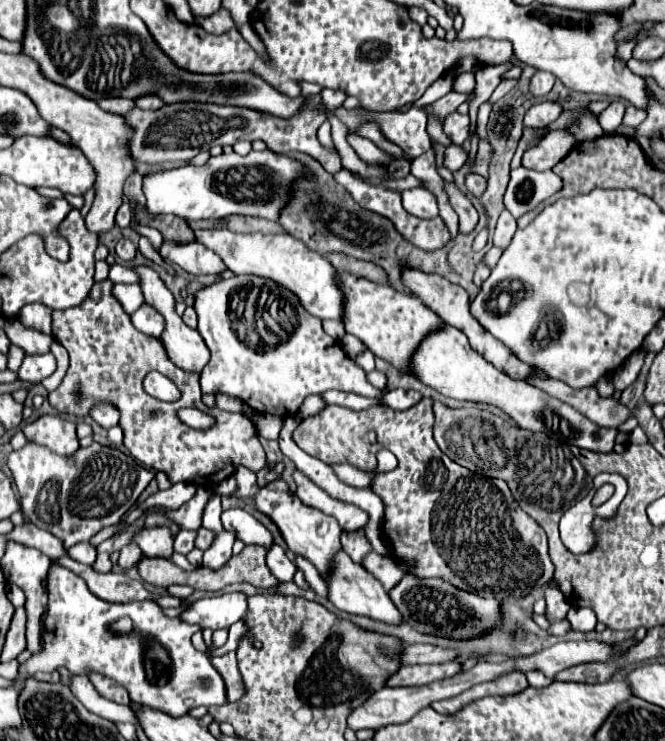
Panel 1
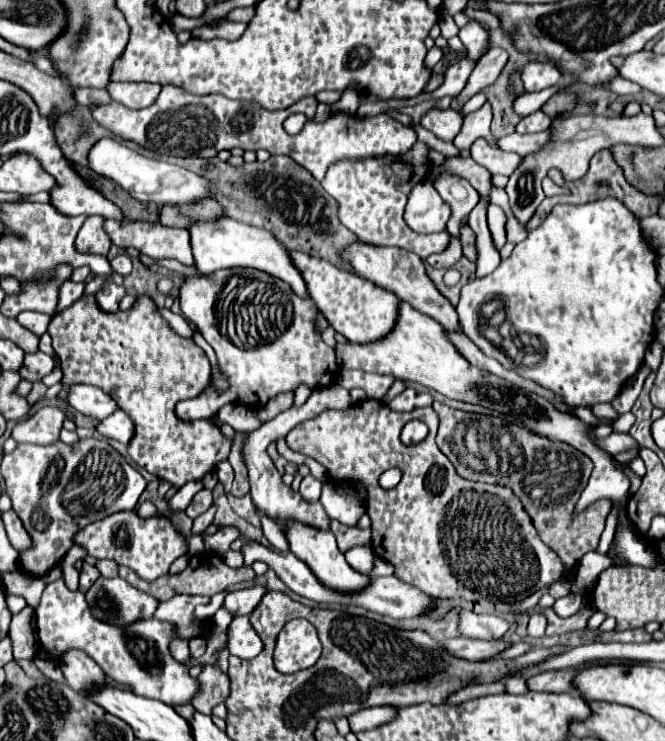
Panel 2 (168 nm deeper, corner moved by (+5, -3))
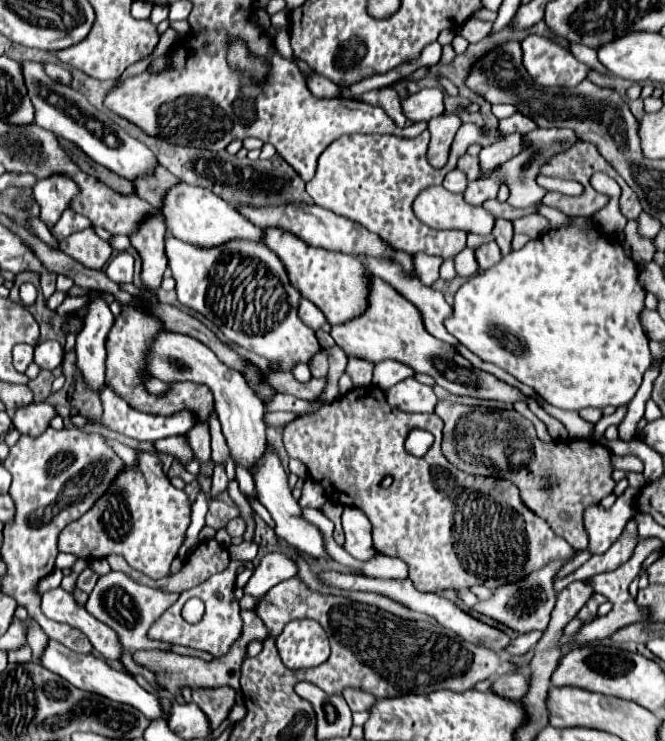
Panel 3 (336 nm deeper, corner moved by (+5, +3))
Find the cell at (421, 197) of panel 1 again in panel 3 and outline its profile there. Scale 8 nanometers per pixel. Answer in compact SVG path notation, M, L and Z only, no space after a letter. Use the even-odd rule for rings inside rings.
M442 186L422 190L414 202L414 212L430 228L456 228L480 236L492 234L496 222L496 218L482 206L470 206L462 194L452 194Z

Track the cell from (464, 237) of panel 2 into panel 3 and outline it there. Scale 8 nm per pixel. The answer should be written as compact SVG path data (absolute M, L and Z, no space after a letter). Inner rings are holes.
M490 242L486 246L480 246L476 250L476 260L480 264L480 270L488 270L490 266L494 266L496 262L500 262L500 248L496 242Z

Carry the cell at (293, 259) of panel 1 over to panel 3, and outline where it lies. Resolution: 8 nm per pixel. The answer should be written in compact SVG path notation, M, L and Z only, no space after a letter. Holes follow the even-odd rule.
M178 182L166 192L162 202L162 214L166 220L166 230L172 236L202 248L220 246L234 238L248 238L254 242L262 242L262 234L264 234L252 222L242 218L234 206L228 206L228 202L218 198L210 190L204 190L200 186L188 186L186 182Z

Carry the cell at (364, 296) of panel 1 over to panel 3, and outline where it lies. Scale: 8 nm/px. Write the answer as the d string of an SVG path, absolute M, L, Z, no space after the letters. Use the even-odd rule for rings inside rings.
M264 228L264 244L280 258L280 262L284 262L284 270L292 286L300 290L302 298L318 306L330 324L342 324L364 312L370 276L358 258L342 252L314 248L282 228Z

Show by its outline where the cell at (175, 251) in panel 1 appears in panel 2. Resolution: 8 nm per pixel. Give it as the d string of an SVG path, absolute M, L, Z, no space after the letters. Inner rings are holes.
M106 220L104 228L118 248L132 246L156 262L172 258L186 266L194 266L188 230L174 230L162 224L146 224L132 220Z

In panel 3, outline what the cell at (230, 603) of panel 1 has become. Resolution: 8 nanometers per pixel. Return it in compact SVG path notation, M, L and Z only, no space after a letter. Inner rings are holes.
M268 552L260 560L252 578L248 580L244 592L252 594L256 600L260 600L270 588L274 588L276 584L280 584L288 578L294 578L296 574L298 574L298 566L290 556L286 556L284 552Z

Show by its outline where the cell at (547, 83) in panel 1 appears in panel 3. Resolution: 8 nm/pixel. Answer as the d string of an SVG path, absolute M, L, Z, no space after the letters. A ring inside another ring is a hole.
M538 34L526 36L522 50L524 68L540 86L578 86L592 70L578 62L570 50Z

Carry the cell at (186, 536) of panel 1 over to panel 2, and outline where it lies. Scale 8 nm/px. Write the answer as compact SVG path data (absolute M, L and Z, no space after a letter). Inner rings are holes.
M212 506L208 512L204 512L202 516L198 516L198 518L194 520L194 524L192 524L192 534L202 534L202 532L212 524L212 518L214 518L214 506Z

